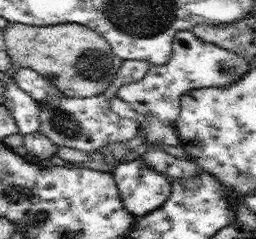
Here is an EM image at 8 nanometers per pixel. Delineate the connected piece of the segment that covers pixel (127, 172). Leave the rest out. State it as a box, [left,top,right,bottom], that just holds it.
[112,158,172,219]

